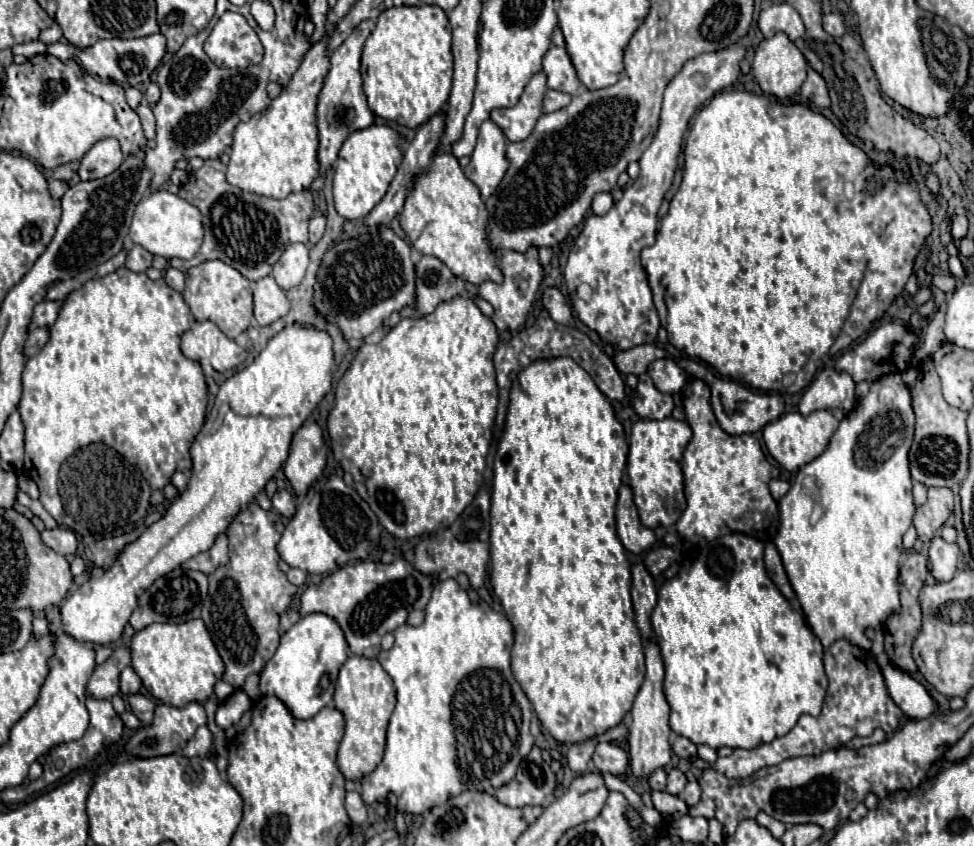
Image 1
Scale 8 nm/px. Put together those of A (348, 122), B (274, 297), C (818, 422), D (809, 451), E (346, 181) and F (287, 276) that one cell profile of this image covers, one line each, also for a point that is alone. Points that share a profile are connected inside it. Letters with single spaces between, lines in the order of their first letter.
A
B
C D
E
F

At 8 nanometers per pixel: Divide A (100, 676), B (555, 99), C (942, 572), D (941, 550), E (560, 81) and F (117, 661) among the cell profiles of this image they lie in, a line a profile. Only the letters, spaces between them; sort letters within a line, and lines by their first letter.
A F
B
C D
E

